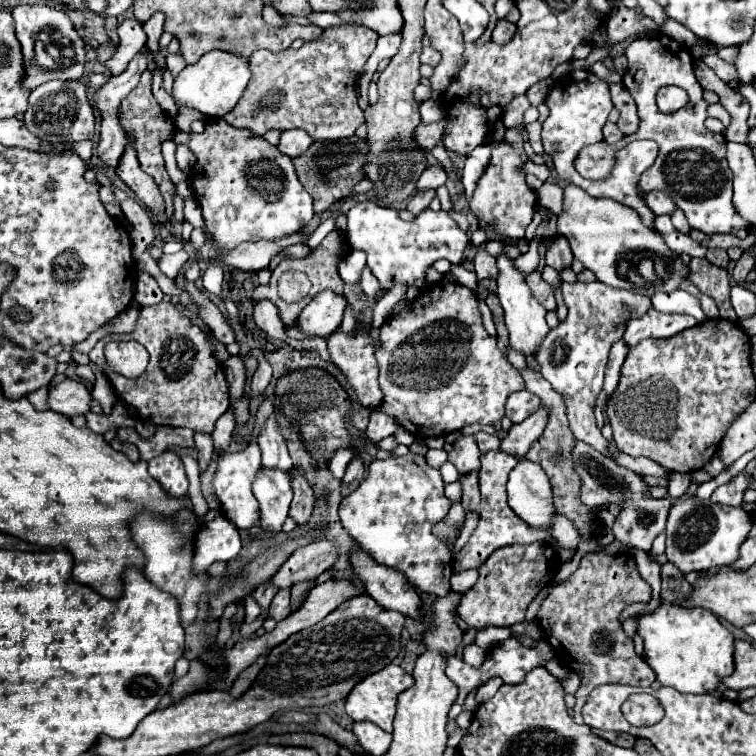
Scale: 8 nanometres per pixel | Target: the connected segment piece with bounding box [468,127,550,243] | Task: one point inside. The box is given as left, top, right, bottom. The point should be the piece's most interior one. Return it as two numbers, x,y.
503,200

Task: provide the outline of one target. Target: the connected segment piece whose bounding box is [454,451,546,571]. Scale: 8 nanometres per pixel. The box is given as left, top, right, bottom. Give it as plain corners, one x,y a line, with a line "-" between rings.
488,451
480,455
480,471
478,471
478,485
482,493
482,513
478,527
474,535
470,537
468,545
456,555
454,559
454,571
464,571
464,569
478,569
486,557
490,557
490,551
496,551
498,547
504,545
514,545
514,543
534,543
534,541
546,541
546,533
542,529
530,529
522,519
508,507
506,503
506,483
510,471
516,467
516,459
504,451

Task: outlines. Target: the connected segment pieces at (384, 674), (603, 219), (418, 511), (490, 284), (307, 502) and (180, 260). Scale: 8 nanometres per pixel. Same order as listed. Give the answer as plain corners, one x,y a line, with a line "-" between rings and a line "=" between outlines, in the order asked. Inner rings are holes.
388,665
386,669
366,677
364,681
360,681
350,695
346,697
346,713
354,719
354,721
372,721
374,725
378,725
380,729
392,733
392,719
396,715
396,703
398,703
398,695
402,691
406,691
408,687
414,685
414,677
408,675
402,667
398,665
=
568,183
564,187
562,213
558,215
558,233
568,239
574,257
578,261
582,261
586,265
586,269
590,269
598,277
598,281
602,281
610,287
616,287
616,289
636,289
638,293
646,293
648,297
652,297
658,291
670,293
670,291
678,289
678,285
682,283
682,277
688,275
688,267
684,267
680,259
672,259
672,251
666,247
662,235
658,231
646,229
642,225
638,213
634,213
634,209
624,207
622,203
618,203
614,199
590,197
584,189
580,189
572,183
-
644,251
656,253
658,257
668,261
670,275
666,281
652,283
648,287
636,287
620,273
620,257
626,257
628,253
644,253
=
408,453
404,457
372,461
368,467
368,475
360,483
360,487
352,495
342,499
338,515
340,515
340,523
346,529
346,533
354,541
358,541
358,545
370,557
374,557
376,563
392,567
396,571
402,571
414,588
420,589
424,593
444,597
450,593
452,555
450,555
448,547
436,535
432,535
432,525
446,517
450,505
452,503
444,495
444,483
442,483
440,471
432,469
426,463
426,457
416,455
416,453
=
485,278
478,281
478,296
485,300
490,293
497,292
497,285
495,279
=
296,465
292,473
292,491
294,491
294,499
290,503
290,517
296,519
298,525
308,525
316,497
312,485
306,481
304,473
=
182,249
182,251
174,253
174,255
162,255
158,267
160,267
160,271
162,271
166,277
176,279
186,261
188,261
188,253

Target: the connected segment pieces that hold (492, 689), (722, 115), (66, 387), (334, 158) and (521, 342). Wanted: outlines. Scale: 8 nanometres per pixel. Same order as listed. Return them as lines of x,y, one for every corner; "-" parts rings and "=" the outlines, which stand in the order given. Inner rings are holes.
496,677
494,679
490,679
488,683
484,683
478,691
476,691
476,701
478,703
484,703
484,701
488,701
490,697
494,697
494,693
498,691
498,687
500,687
502,683
496,683
=
716,103
716,105
710,105
710,107
708,107
708,115
710,115
710,117
716,117
716,119
720,119
720,121
722,121
726,127
730,125
730,115
728,115
728,111
726,111
726,109
724,109
720,103
=
64,379
48,389
48,407
66,417
84,415
90,411
90,391
76,379
=
352,135
350,139
340,141
314,141
306,153
292,159
296,175
304,189
314,199
314,211
316,215
322,215
332,203
348,197
352,193
352,187
362,181
362,153
364,153
366,141
=
506,255
498,257
498,269
500,269
500,277
498,277
498,299
504,307
504,319
506,319
506,329
510,333
510,347
516,349
518,353
522,353
524,357
536,357
540,343
546,339
550,327
546,323
546,309
532,297
530,287
526,285
526,279
520,271
516,271
514,261

